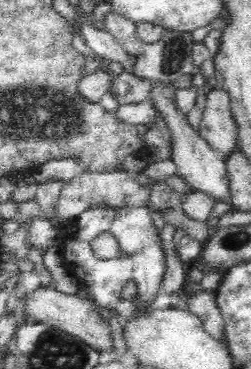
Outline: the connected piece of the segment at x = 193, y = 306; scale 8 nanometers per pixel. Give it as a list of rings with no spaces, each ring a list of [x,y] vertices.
[[[202,289],[186,298],[186,310],[198,316],[204,330],[216,340],[223,341],[224,321],[216,302],[215,291]]]

